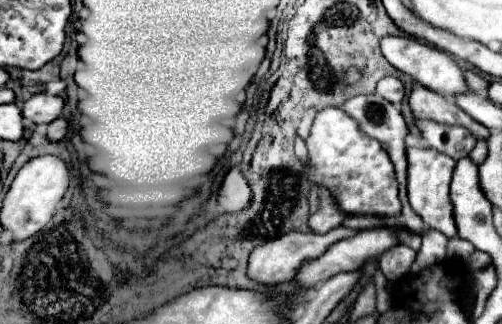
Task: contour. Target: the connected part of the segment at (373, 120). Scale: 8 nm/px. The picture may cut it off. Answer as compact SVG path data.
M367 94L367 96L353 96L349 98L345 104L343 104L343 110L345 114L349 114L357 124L359 124L359 130L363 134L367 134L369 138L381 142L383 150L389 154L393 166L395 166L395 174L397 174L397 180L399 180L399 198L401 198L401 212L397 214L397 218L369 218L369 216L357 216L357 230L363 230L363 228L379 228L379 226L395 226L395 224L403 224L407 226L409 230L415 230L417 234L421 234L421 230L425 230L425 222L421 220L419 214L413 212L413 208L409 206L409 200L407 200L407 158L405 158L405 136L407 136L407 124L401 116L401 112L391 104L387 102L385 98L377 96L377 94Z

